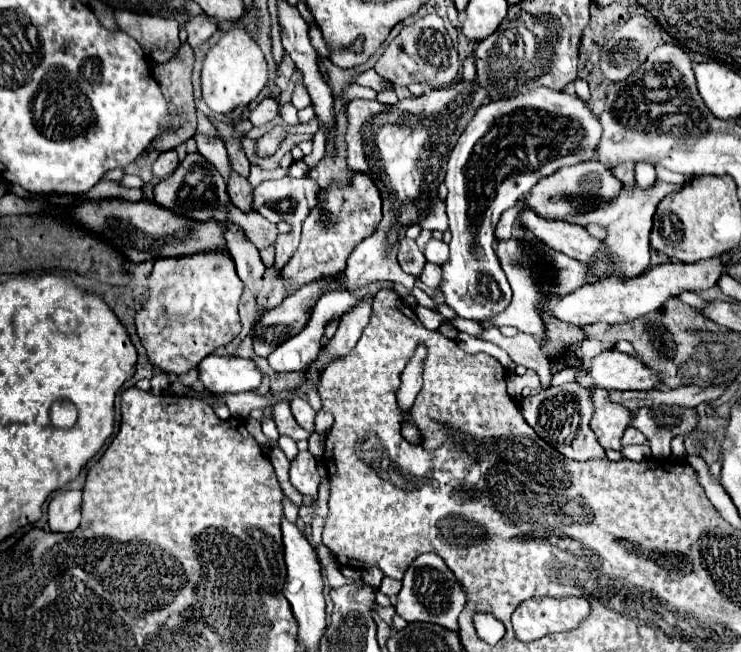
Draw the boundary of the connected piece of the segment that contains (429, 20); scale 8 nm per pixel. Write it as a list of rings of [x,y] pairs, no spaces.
[[[427,14],[411,26],[405,26],[399,36],[385,48],[383,56],[375,64],[379,76],[387,78],[395,86],[409,86],[413,82],[425,82],[431,88],[445,88],[457,80],[461,62],[457,50],[447,34],[443,20],[437,14]]]

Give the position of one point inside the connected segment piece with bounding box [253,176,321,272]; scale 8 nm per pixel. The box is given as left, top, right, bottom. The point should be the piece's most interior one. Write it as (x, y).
(300, 194)

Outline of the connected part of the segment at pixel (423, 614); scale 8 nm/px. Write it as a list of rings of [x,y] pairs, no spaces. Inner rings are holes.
[[[421,554],[419,558],[413,560],[409,570],[405,572],[403,588],[397,594],[395,610],[407,622],[433,622],[459,634],[457,616],[465,608],[465,602],[467,602],[465,588],[461,588],[461,582],[457,582],[457,578],[447,568],[447,564],[441,560],[441,556]]]

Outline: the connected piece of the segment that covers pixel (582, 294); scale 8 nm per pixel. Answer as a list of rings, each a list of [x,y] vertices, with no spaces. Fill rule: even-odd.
[[[723,258],[703,260],[703,262],[695,262],[695,264],[667,262],[667,264],[647,270],[641,276],[633,276],[627,280],[607,278],[605,282],[601,280],[597,284],[577,288],[575,292],[571,292],[563,298],[549,300],[545,304],[545,310],[559,320],[579,324],[579,326],[597,324],[597,322],[609,322],[609,324],[629,322],[629,320],[641,318],[641,316],[661,308],[661,304],[665,304],[665,298],[677,298],[683,292],[701,292],[701,290],[715,286],[715,282],[719,280],[719,276],[723,272],[723,266],[725,266]]]

